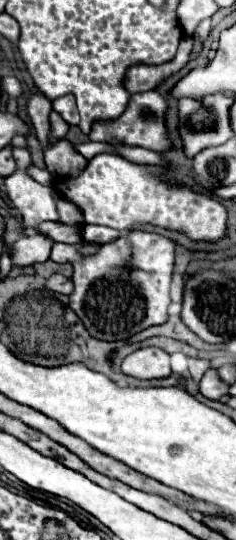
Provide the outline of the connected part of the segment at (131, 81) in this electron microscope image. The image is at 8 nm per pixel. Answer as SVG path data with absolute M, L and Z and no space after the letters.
M183 36L179 48L177 48L177 56L165 64L159 66L149 66L149 64L135 64L133 68L127 68L123 86L129 94L137 94L137 92L145 92L145 90L153 90L163 78L171 76L173 72L181 70L185 66L185 62L189 60L189 52L193 48L193 40L189 36Z

